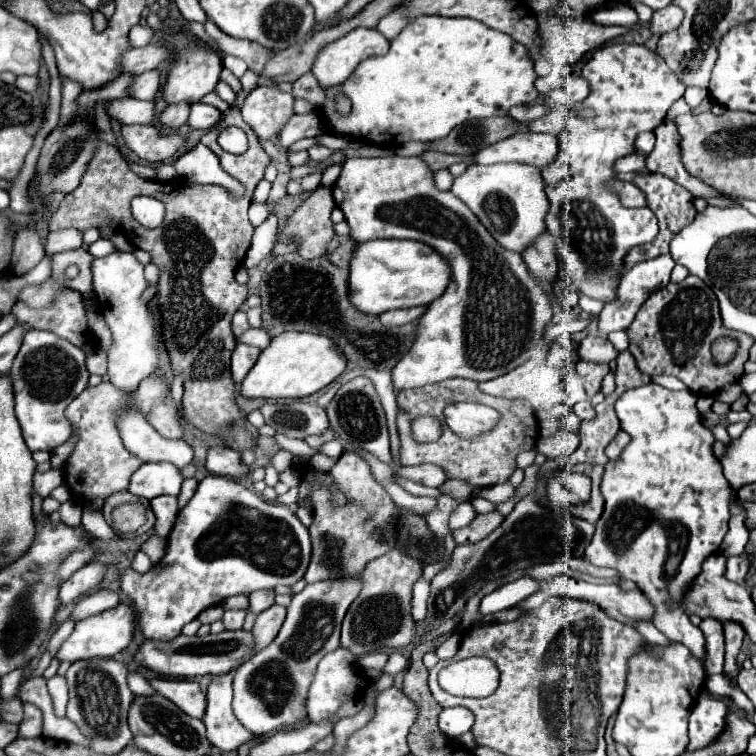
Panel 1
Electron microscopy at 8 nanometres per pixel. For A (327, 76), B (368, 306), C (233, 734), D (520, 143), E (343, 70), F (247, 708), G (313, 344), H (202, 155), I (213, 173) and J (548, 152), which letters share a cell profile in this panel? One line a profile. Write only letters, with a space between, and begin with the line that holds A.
A E
B
C
D J
F
G
H I

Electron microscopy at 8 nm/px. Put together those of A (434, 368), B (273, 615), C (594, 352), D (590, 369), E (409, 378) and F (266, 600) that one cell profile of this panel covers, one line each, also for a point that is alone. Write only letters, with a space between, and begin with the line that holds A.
A E
B
C
D
F

